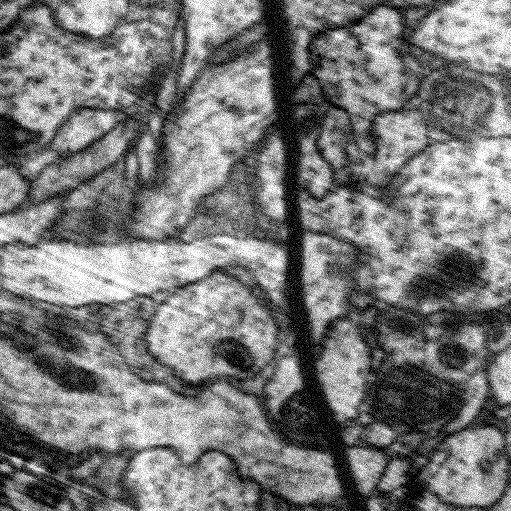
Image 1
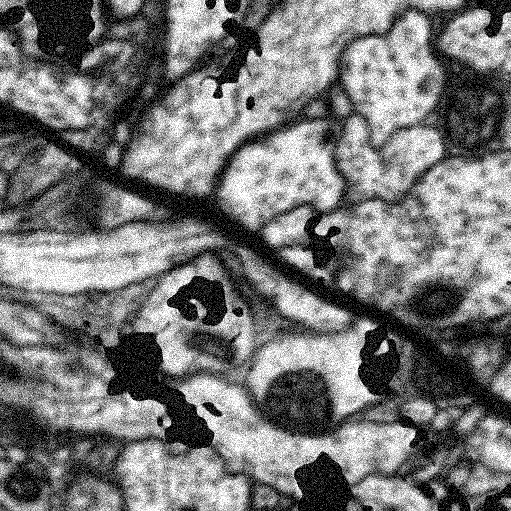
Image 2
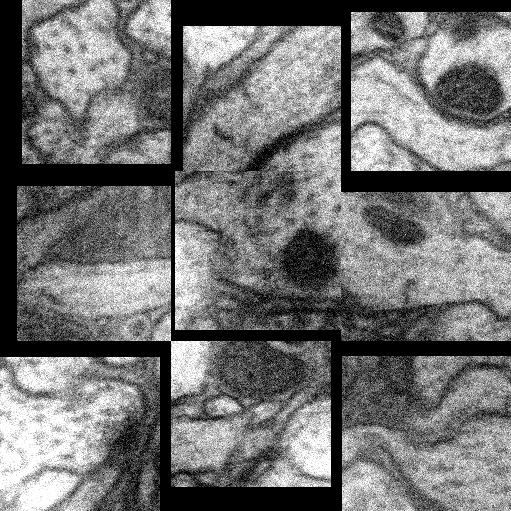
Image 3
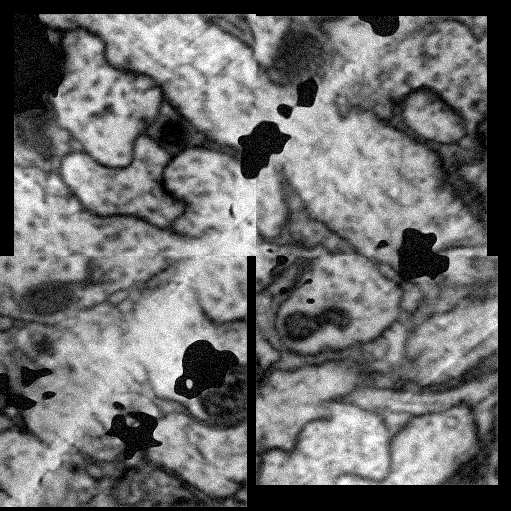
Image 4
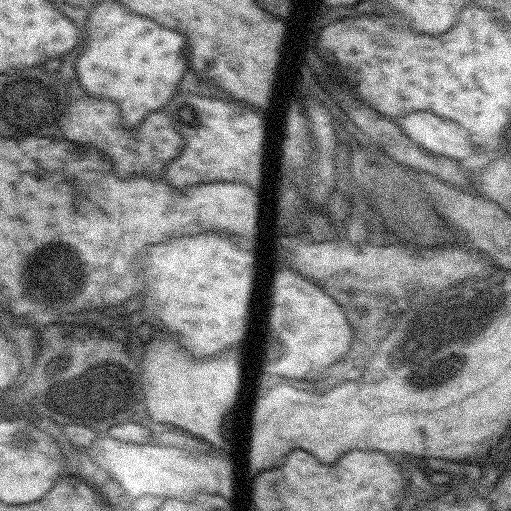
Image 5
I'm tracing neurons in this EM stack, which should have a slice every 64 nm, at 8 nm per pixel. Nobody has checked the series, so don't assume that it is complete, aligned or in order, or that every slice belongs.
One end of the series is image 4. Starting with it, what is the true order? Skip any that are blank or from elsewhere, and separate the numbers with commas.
4, 2, 1, 3, 5

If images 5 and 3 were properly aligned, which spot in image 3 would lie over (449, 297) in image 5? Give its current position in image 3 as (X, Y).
(61, 314)

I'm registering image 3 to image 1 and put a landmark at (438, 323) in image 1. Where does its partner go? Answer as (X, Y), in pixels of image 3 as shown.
(288, 310)

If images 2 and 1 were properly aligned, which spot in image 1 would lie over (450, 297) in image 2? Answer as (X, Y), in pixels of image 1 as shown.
(442, 284)

